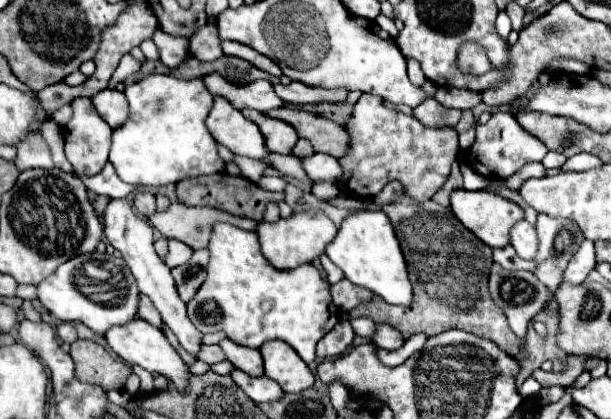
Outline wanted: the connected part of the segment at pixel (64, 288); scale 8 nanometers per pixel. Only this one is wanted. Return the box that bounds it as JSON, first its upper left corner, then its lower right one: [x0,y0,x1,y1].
[38,252,122,334]

